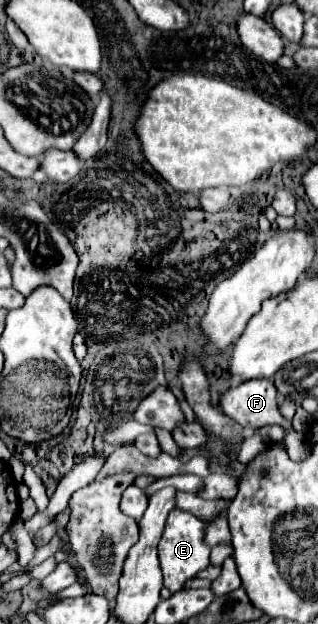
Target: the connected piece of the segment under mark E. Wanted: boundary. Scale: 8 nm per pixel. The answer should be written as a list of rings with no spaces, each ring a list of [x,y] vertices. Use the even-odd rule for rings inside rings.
[[[173,509],[167,517],[167,525],[165,525],[163,537],[159,541],[159,563],[161,563],[165,587],[171,593],[181,591],[185,587],[185,583],[197,575],[197,571],[205,569],[209,565],[209,553],[211,553],[211,547],[205,541],[205,523],[199,521],[191,513]]]

